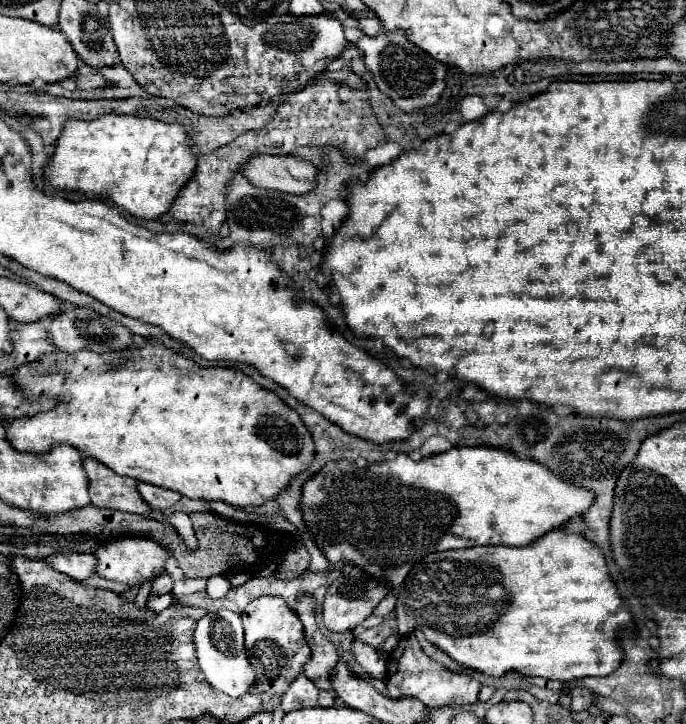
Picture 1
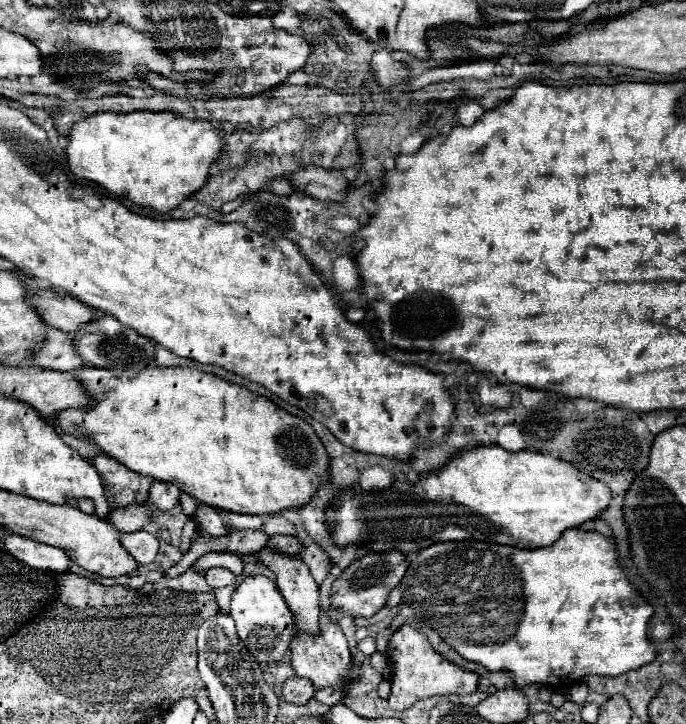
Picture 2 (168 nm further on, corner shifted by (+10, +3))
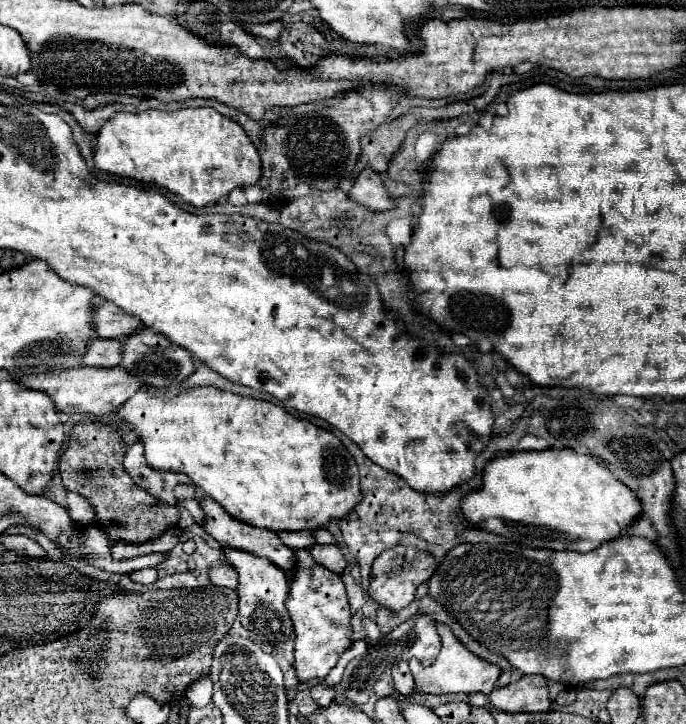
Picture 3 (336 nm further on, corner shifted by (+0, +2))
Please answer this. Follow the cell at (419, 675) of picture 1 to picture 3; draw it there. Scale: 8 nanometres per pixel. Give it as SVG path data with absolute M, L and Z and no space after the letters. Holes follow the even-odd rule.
M443 623L437 625L437 633L441 637L441 651L437 655L437 659L431 665L423 665L419 659L409 659L409 667L415 679L415 693L435 693L435 695L443 695L443 693L491 693L495 689L497 677L501 675L501 669L497 665L491 665L483 659L479 659L477 655L473 655L469 649L465 649L455 635L451 633L451 629Z

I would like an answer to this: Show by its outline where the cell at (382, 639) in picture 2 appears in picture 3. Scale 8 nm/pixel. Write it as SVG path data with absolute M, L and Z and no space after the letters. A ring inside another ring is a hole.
M413 615L407 621L403 621L399 627L395 627L391 633L387 633L383 639L379 639L375 645L371 645L367 655L355 657L349 661L349 665L345 667L343 679L341 679L341 693L345 695L345 699L349 699L355 705L367 703L379 675L385 673L385 669L391 667L395 661L399 661L399 659L409 661L411 657L433 661L437 653L439 653L439 637L435 631L435 621L429 617Z

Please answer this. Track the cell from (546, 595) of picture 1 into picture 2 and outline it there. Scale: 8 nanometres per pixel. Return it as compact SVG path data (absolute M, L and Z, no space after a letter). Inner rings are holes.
M581 528L567 530L555 544L547 548L537 548L537 550L523 550L523 548L513 548L513 546L503 546L503 544L489 544L489 542L479 542L479 540L463 540L463 542L443 542L443 544L433 544L415 556L407 568L407 574L401 580L401 590L405 592L405 600L401 602L401 614L391 622L393 628L399 628L405 624L409 618L423 620L431 628L439 632L439 636L453 646L463 658L483 664L489 672L497 670L507 670L517 674L517 684L519 688L529 686L529 684L541 684L541 686L565 686L575 680L581 680L591 674L601 674L601 676L619 676L629 670L637 670L649 662L653 662L659 654L657 646L649 638L649 620L653 616L653 606L641 596L641 592L631 584L627 574L623 572L619 564L619 554L611 538L599 534L599 532L587 532Z

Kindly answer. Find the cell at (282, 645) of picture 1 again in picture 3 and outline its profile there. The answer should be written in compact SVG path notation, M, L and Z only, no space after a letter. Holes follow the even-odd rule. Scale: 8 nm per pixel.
M223 547L223 549L225 549L225 555L227 555L229 563L239 573L237 595L239 595L241 625L261 645L277 645L277 643L289 641L293 637L293 623L291 623L289 613L285 609L285 599L289 595L287 575L279 567L269 563L267 559L255 557L255 555L245 553L245 551L229 549L229 547Z

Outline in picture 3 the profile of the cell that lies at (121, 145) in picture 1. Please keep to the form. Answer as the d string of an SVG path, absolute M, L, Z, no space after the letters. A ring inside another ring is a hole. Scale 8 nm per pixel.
M211 107L197 109L179 109L173 113L151 109L141 113L117 113L95 135L97 143L93 147L95 167L103 173L135 179L143 185L153 185L171 191L181 197L185 203L195 207L205 207L227 197L235 187L245 187L257 183L261 175L259 155L253 143L247 139L245 131L229 117L217 113Z

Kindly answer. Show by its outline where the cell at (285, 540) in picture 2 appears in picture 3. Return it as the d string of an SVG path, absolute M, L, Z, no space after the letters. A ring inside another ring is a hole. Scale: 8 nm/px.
M315 543L307 551L313 555L313 559L317 563L321 563L323 567L327 567L335 573L341 573L347 565L347 561L345 561L345 557L343 557L343 553L337 545L319 545L319 543Z

